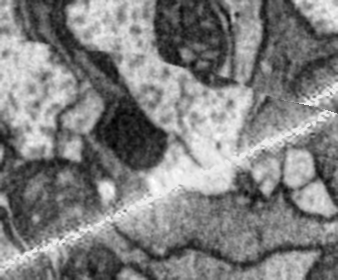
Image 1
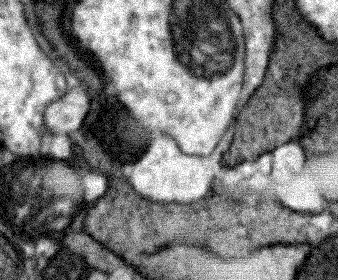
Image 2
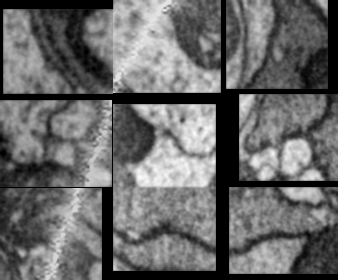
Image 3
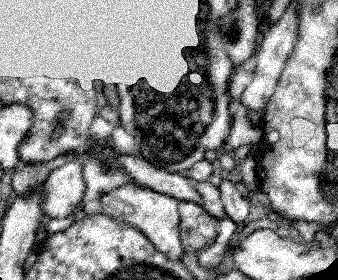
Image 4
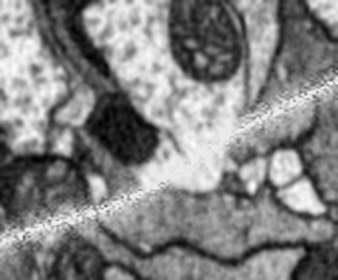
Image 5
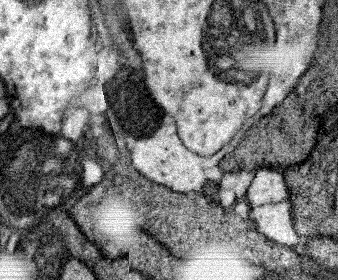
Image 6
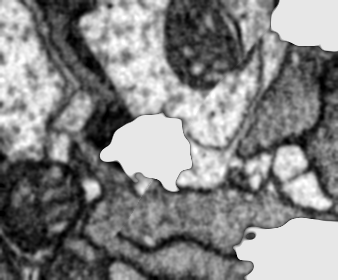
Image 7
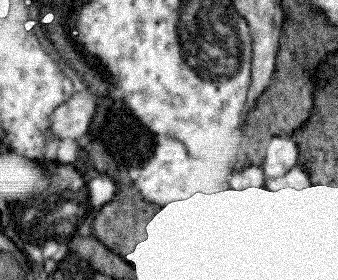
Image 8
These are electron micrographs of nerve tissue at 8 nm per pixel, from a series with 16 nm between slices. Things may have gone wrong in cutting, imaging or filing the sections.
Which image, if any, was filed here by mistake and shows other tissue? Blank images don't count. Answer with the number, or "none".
4

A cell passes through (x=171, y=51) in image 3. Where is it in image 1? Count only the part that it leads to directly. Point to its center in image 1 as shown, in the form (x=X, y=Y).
(x=164, y=47)

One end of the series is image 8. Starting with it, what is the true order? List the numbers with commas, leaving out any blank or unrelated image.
8, 2, 3, 1, 5, 7, 6

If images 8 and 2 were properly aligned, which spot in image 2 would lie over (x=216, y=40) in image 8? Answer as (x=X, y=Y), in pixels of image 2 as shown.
(x=209, y=35)

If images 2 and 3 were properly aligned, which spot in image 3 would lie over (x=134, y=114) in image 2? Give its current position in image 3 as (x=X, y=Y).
(x=135, y=112)

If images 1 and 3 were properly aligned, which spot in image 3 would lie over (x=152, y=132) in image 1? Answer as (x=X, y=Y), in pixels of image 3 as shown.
(x=140, y=127)

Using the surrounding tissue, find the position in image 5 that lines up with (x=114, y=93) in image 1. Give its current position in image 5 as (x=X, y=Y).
(x=105, y=88)

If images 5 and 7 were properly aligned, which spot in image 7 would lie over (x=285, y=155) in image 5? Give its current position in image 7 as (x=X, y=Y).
(x=289, y=150)

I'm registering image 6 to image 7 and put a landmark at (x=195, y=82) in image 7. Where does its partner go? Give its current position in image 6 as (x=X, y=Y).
(x=220, y=74)

